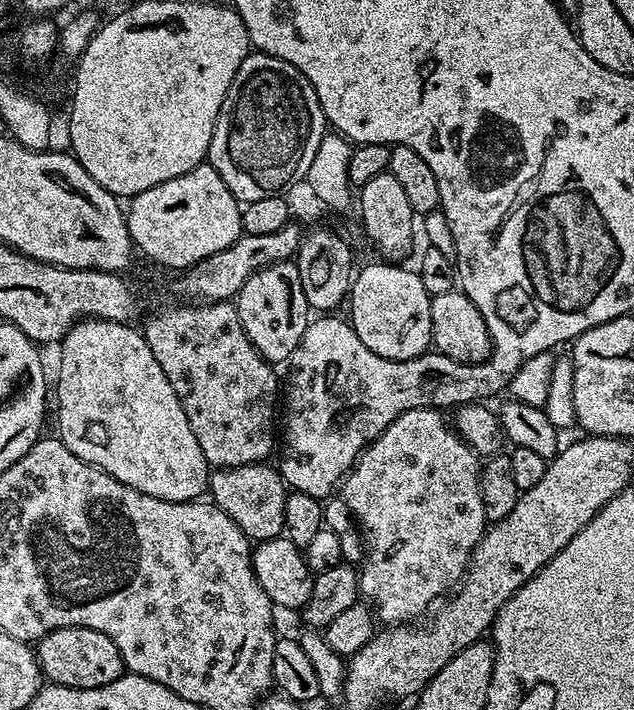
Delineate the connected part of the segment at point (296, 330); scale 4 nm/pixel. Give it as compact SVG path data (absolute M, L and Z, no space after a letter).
M283 260L265 268L259 268L236 293L236 313L246 330L246 338L262 354L262 358L273 366L291 361L298 342L310 319L306 294L302 290L302 278L292 260Z

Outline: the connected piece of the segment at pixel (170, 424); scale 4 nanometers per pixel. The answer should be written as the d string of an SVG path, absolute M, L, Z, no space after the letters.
M77 320L76 325L68 331L63 340L59 341L60 369L56 372L54 380L54 412L56 408L56 424L60 427L58 439L64 443L66 450L82 462L92 464L95 468L102 469L110 478L138 490L142 494L150 494L150 498L162 498L170 502L186 502L187 500L200 500L208 492L208 478L210 465L202 454L202 446L198 446L198 438L194 438L194 430L186 418L186 410L182 410L182 402L178 394L174 394L174 386L170 386L170 378L162 374L162 366L158 366L158 358L154 358L154 350L146 342L143 331L137 330L132 324L119 324L109 320Z

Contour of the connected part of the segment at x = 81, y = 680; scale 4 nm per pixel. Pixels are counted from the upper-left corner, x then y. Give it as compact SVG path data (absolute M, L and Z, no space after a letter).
M59 628L43 636L35 645L36 661L40 663L40 670L45 681L61 684L67 688L97 688L114 682L119 676L125 675L126 669L122 662L122 654L118 654L118 646L106 638L98 630L89 628Z

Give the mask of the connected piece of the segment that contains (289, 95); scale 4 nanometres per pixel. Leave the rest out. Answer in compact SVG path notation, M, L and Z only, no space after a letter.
M249 54L244 57L244 61L238 66L238 70L230 82L230 90L224 99L220 117L216 119L214 134L208 147L206 160L222 178L222 182L226 182L230 194L234 194L236 200L249 204L250 202L258 202L258 198L270 198L271 196L281 195L285 191L283 188L288 188L295 182L296 176L300 176L300 178L307 177L310 170L310 162L314 162L314 150L318 150L318 146L325 134L326 121L324 119L324 111L320 105L319 98L316 97L316 92L312 88L312 83L293 64L287 64L286 61L278 59L277 56Z

